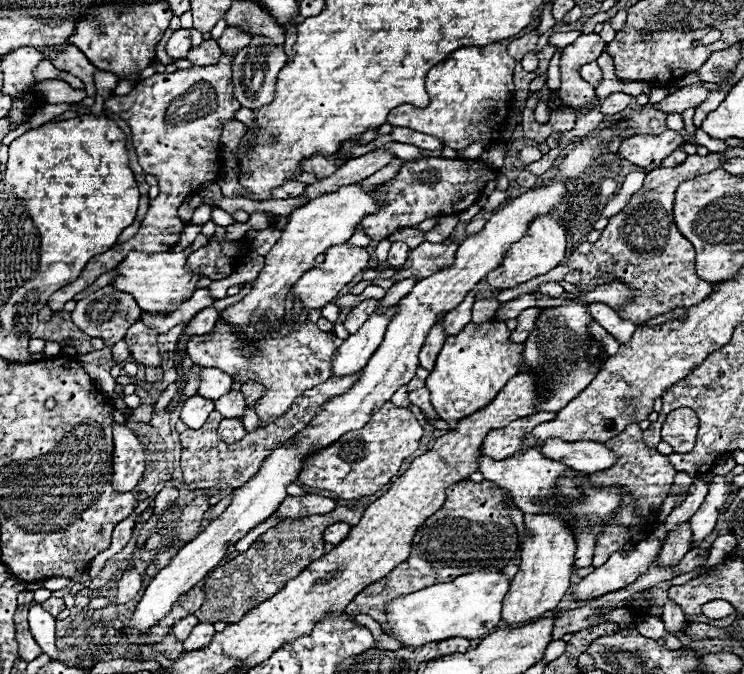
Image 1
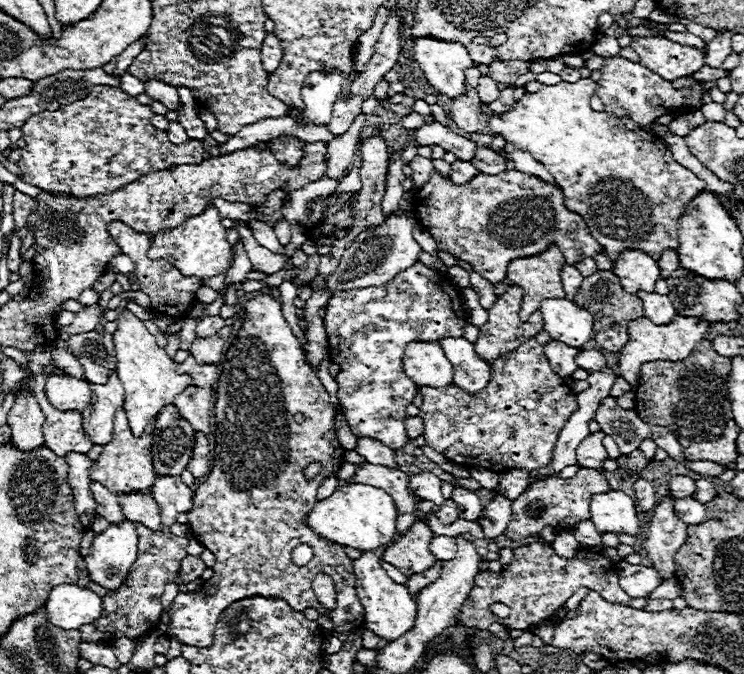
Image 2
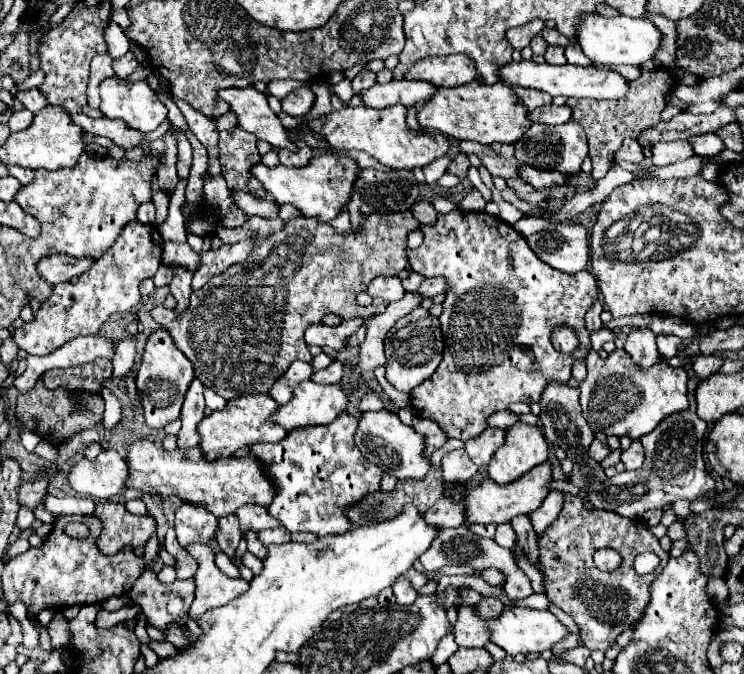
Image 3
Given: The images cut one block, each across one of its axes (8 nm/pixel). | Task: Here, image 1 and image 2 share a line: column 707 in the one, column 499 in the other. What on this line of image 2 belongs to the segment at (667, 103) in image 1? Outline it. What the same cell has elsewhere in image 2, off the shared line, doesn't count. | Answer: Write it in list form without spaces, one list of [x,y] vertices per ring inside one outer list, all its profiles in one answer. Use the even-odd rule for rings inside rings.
[[[480,76],[480,84],[478,84],[478,96],[484,104],[490,104],[494,100],[500,98],[500,88],[498,82],[494,82],[490,76]]]

